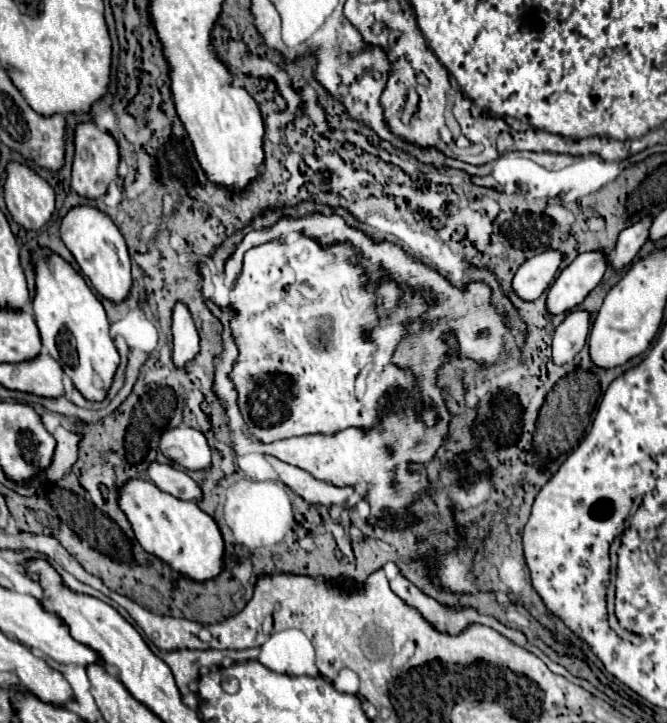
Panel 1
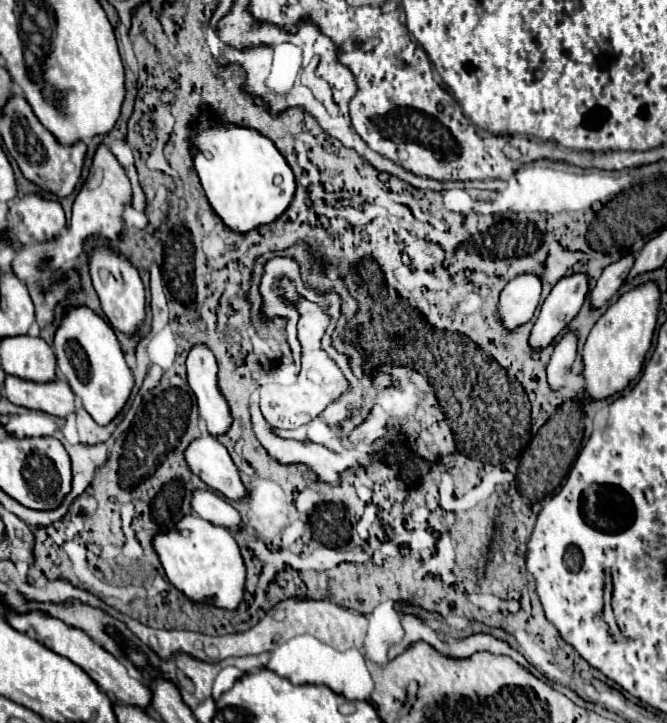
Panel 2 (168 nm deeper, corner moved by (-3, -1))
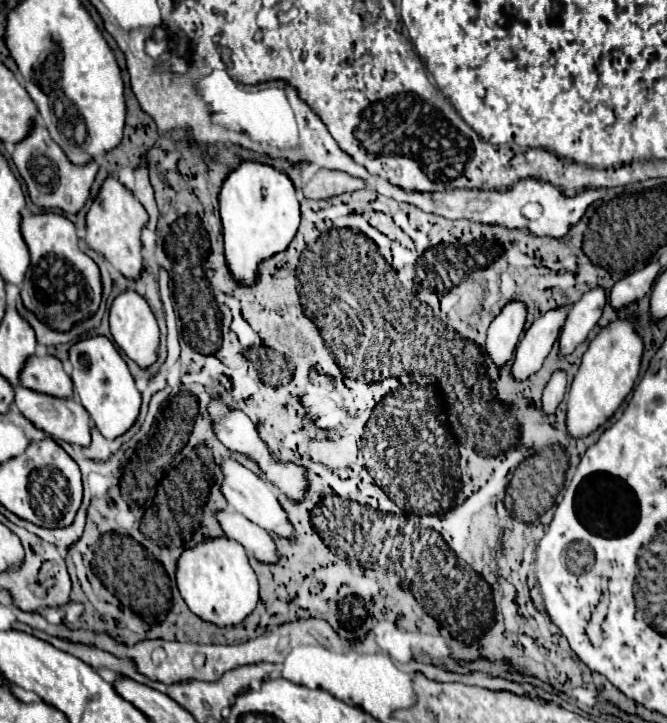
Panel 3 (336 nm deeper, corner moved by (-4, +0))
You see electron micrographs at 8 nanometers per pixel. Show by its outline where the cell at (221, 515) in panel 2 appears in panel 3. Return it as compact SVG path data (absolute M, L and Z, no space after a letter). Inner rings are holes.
M232 510L218 512L218 522L228 538L232 538L244 546L248 556L254 556L262 564L278 562L280 554L278 554L276 542L274 542L274 538L270 538L270 534L264 528L248 522L248 518L244 518L242 514L236 514Z

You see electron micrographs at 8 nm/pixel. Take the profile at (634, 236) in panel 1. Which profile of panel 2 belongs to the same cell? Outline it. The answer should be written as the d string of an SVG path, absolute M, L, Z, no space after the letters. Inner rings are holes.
M629 251L619 261L605 267L605 271L599 277L595 289L591 291L593 307L601 307L603 303L607 303L617 293L617 289L625 283L627 275L629 275L629 271L633 267L633 261L635 261L635 253Z

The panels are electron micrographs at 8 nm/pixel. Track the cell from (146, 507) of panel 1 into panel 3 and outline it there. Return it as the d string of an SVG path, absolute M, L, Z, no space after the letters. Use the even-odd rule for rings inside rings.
M214 538L214 540L206 540L204 544L200 544L192 550L184 550L184 554L180 556L180 562L178 562L178 570L176 570L176 584L178 584L178 590L184 598L184 602L188 604L188 608L204 622L216 624L220 628L240 624L258 604L256 574L248 564L246 550L238 542L232 542L232 538Z

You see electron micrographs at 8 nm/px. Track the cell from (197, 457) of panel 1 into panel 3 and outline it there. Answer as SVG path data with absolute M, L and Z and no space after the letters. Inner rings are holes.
M224 460L220 464L224 480L222 480L222 494L226 496L228 504L232 510L240 512L242 516L246 516L250 522L262 526L264 530L268 530L270 534L276 534L280 540L294 540L294 526L288 520L286 510L280 506L276 492L262 480L258 478L252 470L244 468L242 464L238 464L236 460Z

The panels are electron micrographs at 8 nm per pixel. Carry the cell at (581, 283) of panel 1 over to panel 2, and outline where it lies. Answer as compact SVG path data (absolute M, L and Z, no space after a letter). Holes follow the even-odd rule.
M573 273L557 281L541 305L539 317L531 331L531 347L547 347L579 313L589 293L589 275Z

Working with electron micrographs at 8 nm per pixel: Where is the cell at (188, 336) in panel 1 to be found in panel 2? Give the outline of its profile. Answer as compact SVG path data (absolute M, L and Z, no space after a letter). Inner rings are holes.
M197 343L187 355L185 369L187 383L197 397L199 415L205 421L205 429L211 435L221 435L231 425L231 415L229 405L217 387L215 355L205 343Z

